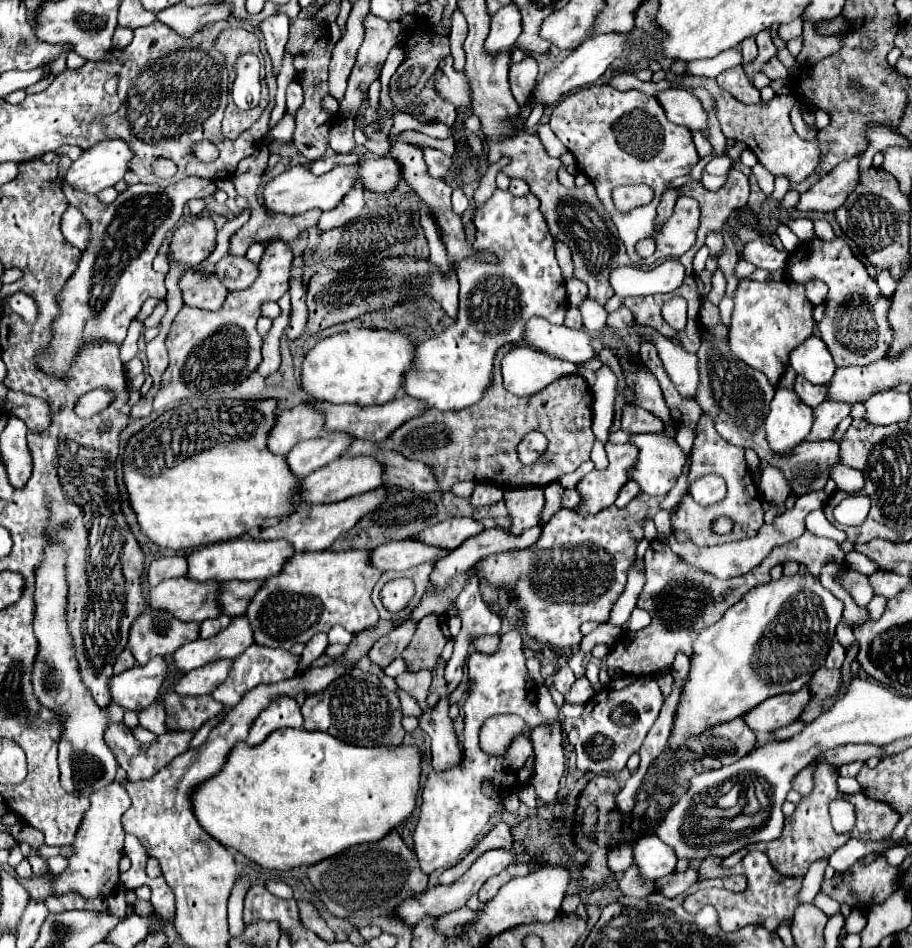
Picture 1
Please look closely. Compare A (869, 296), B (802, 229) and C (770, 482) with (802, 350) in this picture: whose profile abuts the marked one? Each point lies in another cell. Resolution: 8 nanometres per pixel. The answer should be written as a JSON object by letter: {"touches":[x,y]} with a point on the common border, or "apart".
{"A":{"touches":[827,349]},"B":"apart","C":"apart"}

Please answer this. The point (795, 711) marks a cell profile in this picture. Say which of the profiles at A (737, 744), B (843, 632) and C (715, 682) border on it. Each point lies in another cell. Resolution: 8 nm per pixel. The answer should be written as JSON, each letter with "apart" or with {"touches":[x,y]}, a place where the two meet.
{"A":{"touches":[747,725]},"B":"apart","C":{"touches":[774,696]}}

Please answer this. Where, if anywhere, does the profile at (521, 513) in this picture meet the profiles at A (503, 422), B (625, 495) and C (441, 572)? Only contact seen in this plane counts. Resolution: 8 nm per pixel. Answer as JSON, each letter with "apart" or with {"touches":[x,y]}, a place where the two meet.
{"A":{"touches":[524,484]},"B":"apart","C":{"touches":[523,531]}}

